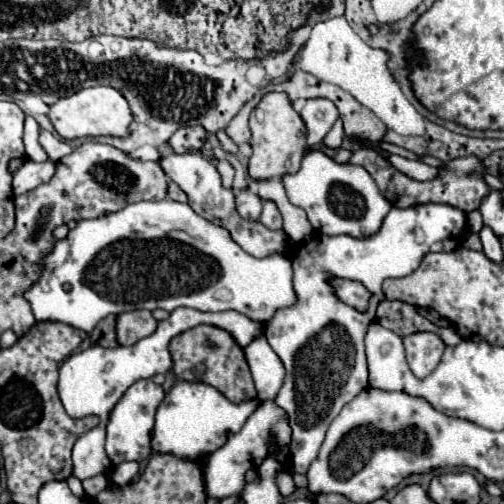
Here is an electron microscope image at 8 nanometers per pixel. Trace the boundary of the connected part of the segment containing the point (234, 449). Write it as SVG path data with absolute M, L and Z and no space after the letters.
M271 400L261 402L259 408L247 418L243 428L235 434L229 434L225 446L221 446L213 454L209 454L209 458L205 462L205 470L203 470L207 494L221 500L221 498L241 492L241 488L245 486L247 468L255 468L267 456L267 444L271 440L275 440L275 442L287 446L289 438L291 438L291 428L287 424L287 414L281 408L277 408L275 402L271 402Z

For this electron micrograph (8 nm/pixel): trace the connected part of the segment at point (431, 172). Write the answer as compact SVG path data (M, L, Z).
M387 156L387 160L403 174L407 174L409 178L413 180L433 180L439 176L439 170L437 168L431 168L419 160L407 160L407 158L401 158L401 156Z

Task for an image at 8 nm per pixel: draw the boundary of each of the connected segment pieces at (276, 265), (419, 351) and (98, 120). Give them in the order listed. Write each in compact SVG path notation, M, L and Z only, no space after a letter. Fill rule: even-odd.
M161 200L161 202L137 202L127 204L123 210L105 214L91 220L79 220L73 230L69 230L65 240L57 240L53 252L45 258L41 280L25 292L25 298L31 302L33 314L37 320L63 322L73 328L91 332L99 320L109 314L121 314L131 310L155 310L163 308L173 312L179 306L203 310L203 312L223 312L237 310L251 320L267 322L275 310L291 306L295 302L295 290L291 282L293 270L291 260L281 254L269 258L253 258L239 244L235 244L225 228L213 226L205 218L197 216L189 204ZM63 284L69 284L71 290L63 290Z
M417 332L405 336L403 342L405 342L409 368L417 378L425 378L429 372L433 372L445 350L443 340L431 332Z
M97 86L81 90L73 96L57 100L49 108L49 120L57 134L65 140L69 138L93 138L93 136L127 136L129 124L133 120L131 110L123 94L109 86Z

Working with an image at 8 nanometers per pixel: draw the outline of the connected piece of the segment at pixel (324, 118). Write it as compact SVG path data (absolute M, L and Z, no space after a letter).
M315 98L315 100L307 100L307 104L301 110L301 118L307 126L305 152L311 152L315 146L319 146L323 142L325 134L331 130L331 126L339 118L339 114L337 114L337 108L331 100Z

